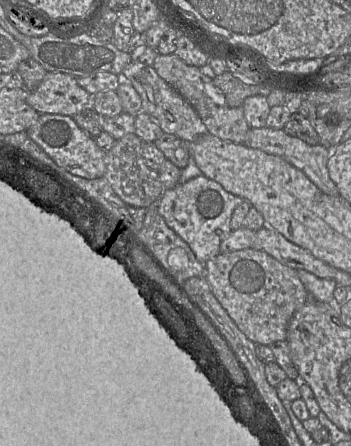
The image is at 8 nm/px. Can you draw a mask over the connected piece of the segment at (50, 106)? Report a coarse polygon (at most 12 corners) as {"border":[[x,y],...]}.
{"border":[[47,72],[29,90],[39,114],[74,116],[91,108],[75,77]]}

